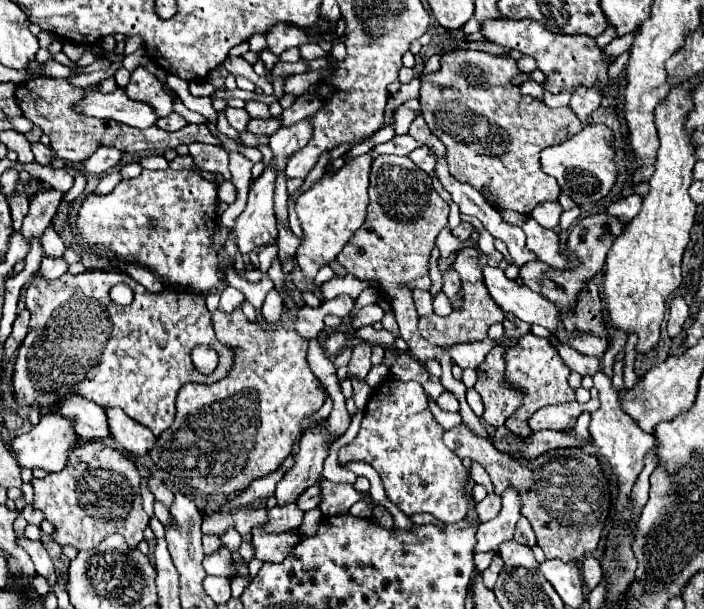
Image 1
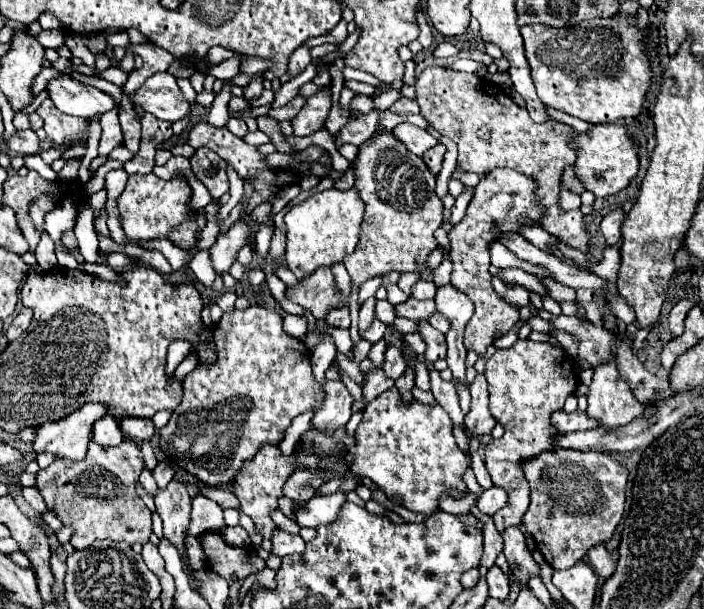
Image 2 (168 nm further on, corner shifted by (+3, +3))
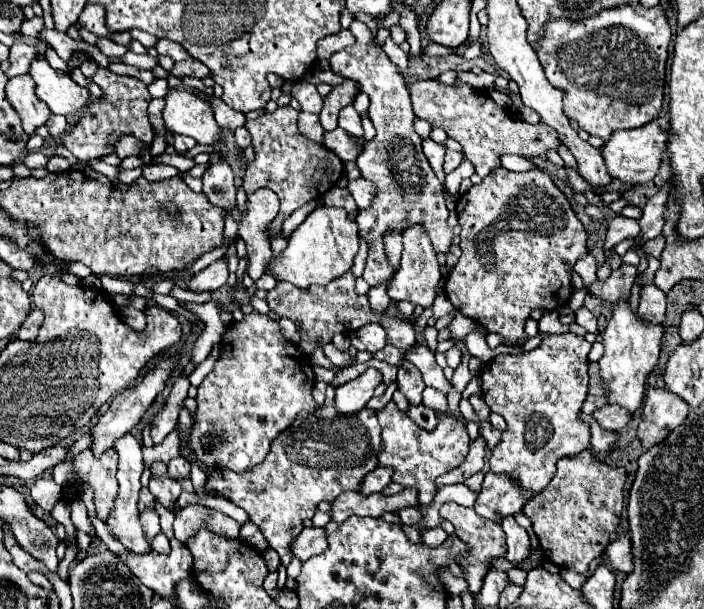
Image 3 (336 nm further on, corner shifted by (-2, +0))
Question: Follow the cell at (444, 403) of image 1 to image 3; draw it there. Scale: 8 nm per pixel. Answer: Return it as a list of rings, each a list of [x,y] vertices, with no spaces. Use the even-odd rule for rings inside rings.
[[[403,361],[403,365],[399,367],[399,371],[397,371],[397,383],[399,383],[399,391],[413,403],[413,405],[417,405],[417,403],[421,403],[421,389],[425,387],[425,383],[423,383],[423,377],[419,375],[419,369],[417,367],[413,367],[413,363],[409,363],[409,361]],[[411,385],[417,385],[417,393],[413,393],[415,389],[411,389]]]

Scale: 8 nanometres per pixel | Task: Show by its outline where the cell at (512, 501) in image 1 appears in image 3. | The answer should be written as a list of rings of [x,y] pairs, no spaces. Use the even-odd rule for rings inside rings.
[[[575,333],[563,335],[543,335],[543,343],[521,355],[497,355],[491,365],[485,365],[481,371],[483,379],[483,399],[491,411],[499,413],[507,421],[507,431],[501,435],[501,441],[493,447],[489,457],[489,467],[497,475],[517,475],[517,487],[523,491],[531,491],[539,495],[549,485],[551,477],[555,475],[555,463],[563,457],[573,457],[587,449],[591,441],[589,423],[581,423],[577,413],[581,403],[587,397],[589,389],[589,375],[587,375],[587,353],[591,343],[585,337]]]

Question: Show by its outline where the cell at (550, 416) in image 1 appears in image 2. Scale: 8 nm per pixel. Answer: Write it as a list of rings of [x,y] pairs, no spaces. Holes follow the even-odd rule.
[[[564,410],[554,412],[552,416],[552,424],[560,430],[560,432],[576,432],[576,430],[590,430],[594,426],[598,426],[598,420],[590,420],[590,416],[586,416],[586,412],[576,410],[572,414],[566,414]]]

